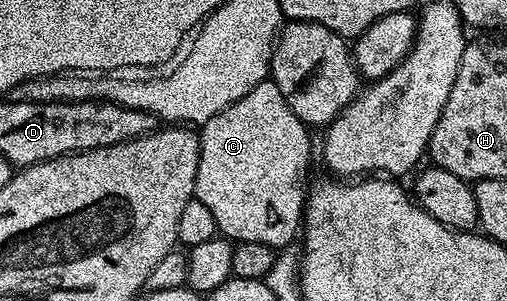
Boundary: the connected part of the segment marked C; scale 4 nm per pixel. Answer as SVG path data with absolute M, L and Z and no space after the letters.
M271 79L258 83L250 95L242 95L238 103L230 103L226 111L218 111L218 115L204 122L199 130L200 158L194 197L206 203L206 208L214 214L217 230L225 238L236 243L262 243L277 251L283 250L283 245L290 244L295 237L297 240L306 204L308 164L312 161L308 133L309 126L290 111L290 103L282 99L282 91L278 91Z

